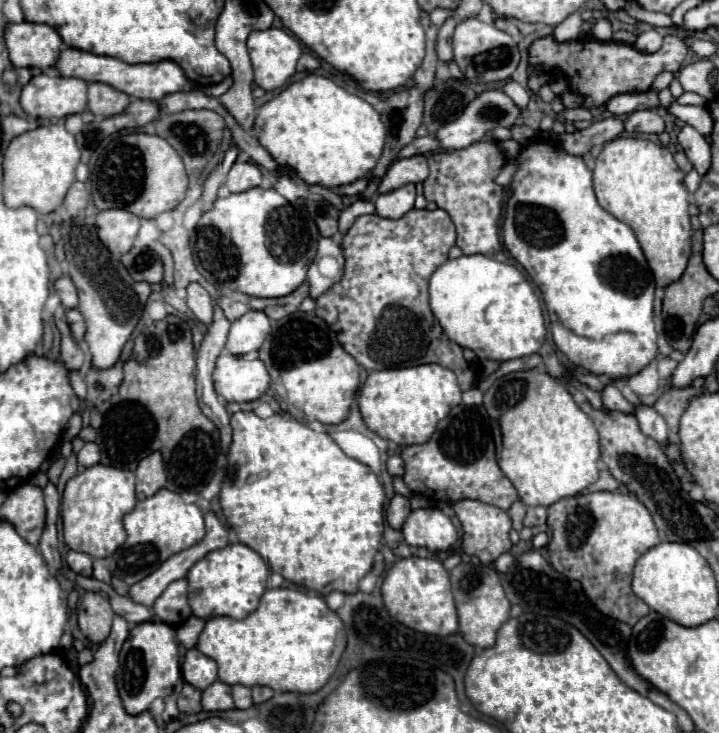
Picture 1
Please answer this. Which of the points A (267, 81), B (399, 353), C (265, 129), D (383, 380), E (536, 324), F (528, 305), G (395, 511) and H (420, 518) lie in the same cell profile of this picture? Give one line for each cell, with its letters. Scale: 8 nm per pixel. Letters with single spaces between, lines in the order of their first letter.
A
B
C
D
E F
G
H

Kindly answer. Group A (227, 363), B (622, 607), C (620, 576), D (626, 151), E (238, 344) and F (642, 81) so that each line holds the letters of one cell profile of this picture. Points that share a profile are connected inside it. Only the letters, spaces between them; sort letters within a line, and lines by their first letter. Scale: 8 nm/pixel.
A
B C
D
E
F

